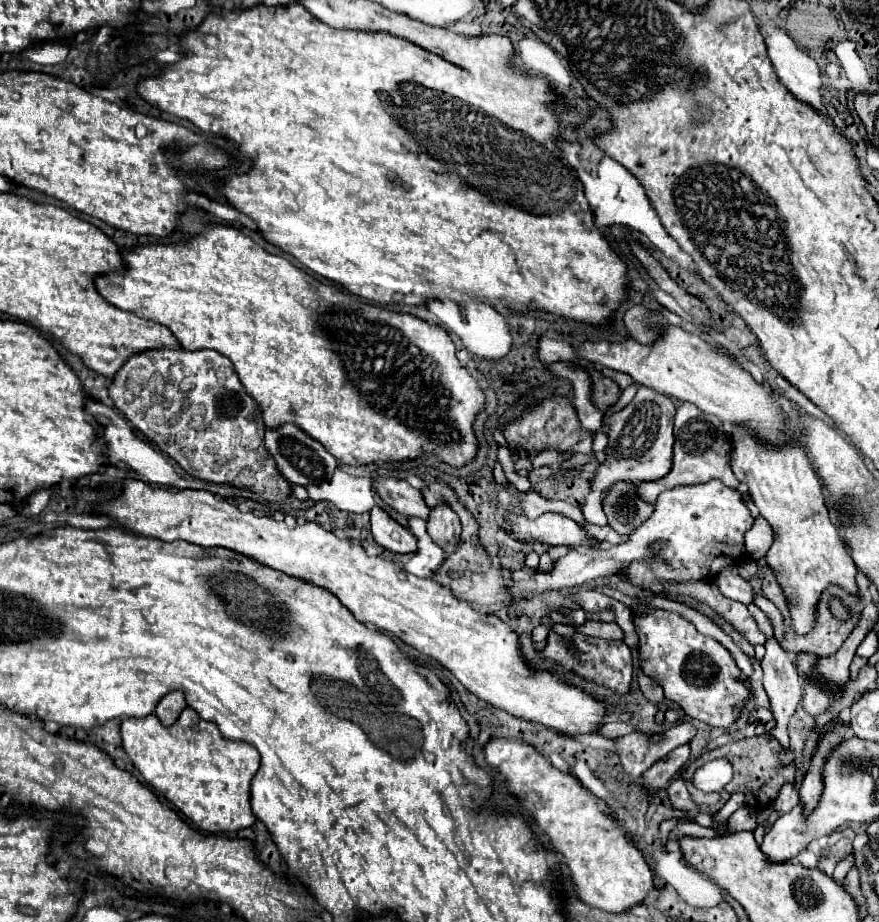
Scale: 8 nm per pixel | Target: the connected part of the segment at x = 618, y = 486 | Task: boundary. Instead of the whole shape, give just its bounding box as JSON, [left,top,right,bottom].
[603,482,653,534]

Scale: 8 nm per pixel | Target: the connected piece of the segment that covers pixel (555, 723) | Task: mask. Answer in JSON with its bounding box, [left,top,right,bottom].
[101,478,607,736]

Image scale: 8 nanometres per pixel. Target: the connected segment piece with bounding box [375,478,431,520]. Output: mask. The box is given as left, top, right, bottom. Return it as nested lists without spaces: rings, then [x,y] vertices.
[[[379,478],[375,482],[377,494],[391,506],[395,508],[399,514],[407,516],[407,518],[429,518],[429,506],[423,500],[421,490],[409,486],[403,480],[395,480],[395,478]]]

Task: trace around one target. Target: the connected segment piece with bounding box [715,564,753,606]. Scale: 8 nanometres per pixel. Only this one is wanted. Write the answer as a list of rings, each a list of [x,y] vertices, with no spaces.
[[[729,566],[725,568],[717,578],[715,578],[717,586],[721,588],[721,592],[727,596],[727,598],[733,598],[741,604],[753,604],[753,588],[747,580],[743,580],[737,572],[737,566]]]

